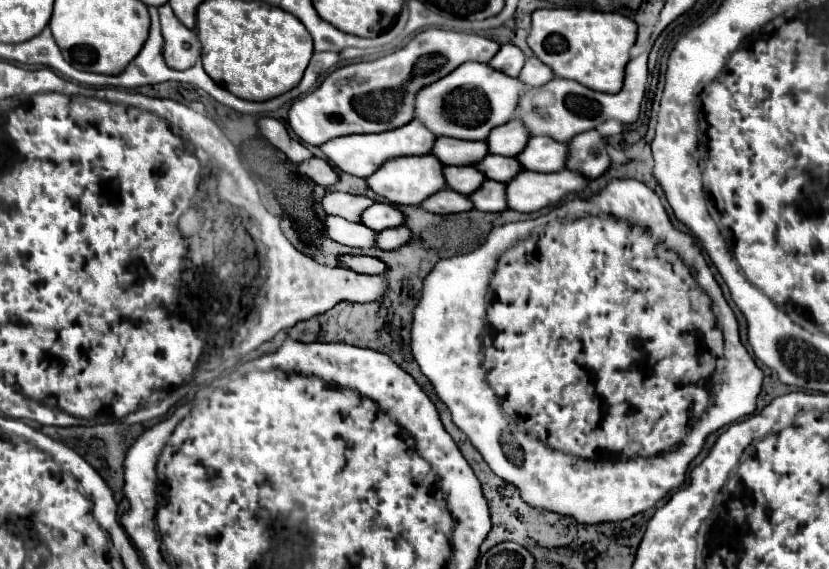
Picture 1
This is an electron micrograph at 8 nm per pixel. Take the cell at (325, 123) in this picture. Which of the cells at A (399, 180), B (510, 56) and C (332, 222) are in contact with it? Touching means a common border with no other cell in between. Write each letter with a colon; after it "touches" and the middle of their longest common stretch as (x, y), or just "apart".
A: apart
B: touches (495, 54)
C: apart

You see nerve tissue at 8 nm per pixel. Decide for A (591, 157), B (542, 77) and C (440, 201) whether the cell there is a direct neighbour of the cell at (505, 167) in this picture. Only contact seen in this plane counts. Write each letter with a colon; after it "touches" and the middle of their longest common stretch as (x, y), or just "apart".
A: apart
B: apart
C: apart

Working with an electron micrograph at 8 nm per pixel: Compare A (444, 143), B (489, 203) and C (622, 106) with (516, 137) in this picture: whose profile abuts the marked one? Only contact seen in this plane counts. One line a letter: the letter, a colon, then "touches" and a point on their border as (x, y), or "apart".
A: touches (486, 146)
B: apart
C: touches (522, 125)

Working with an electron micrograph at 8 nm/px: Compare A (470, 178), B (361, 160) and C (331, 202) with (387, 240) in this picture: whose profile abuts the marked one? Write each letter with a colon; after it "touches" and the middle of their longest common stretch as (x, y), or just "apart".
A: apart
B: apart
C: apart

